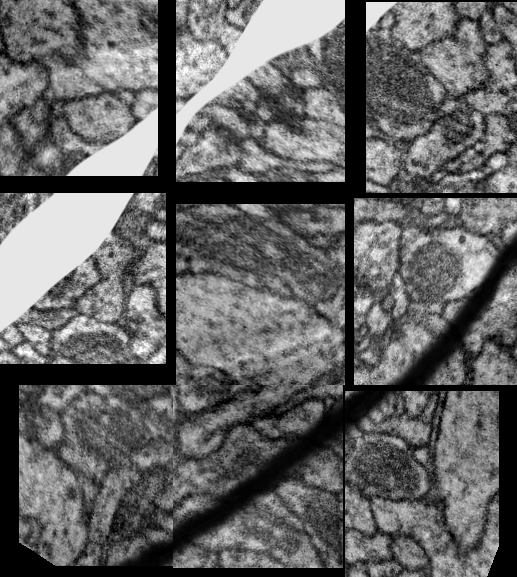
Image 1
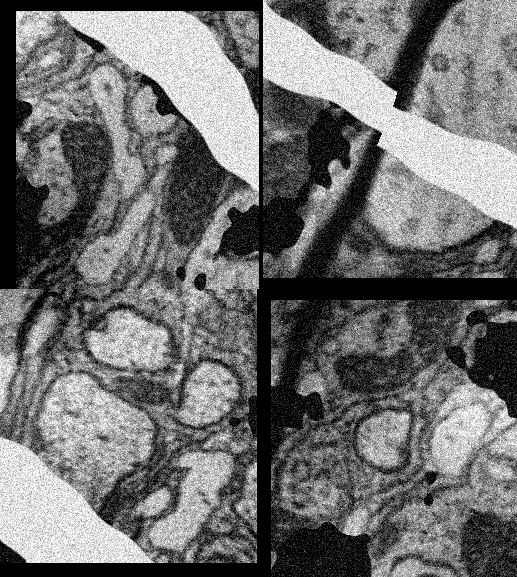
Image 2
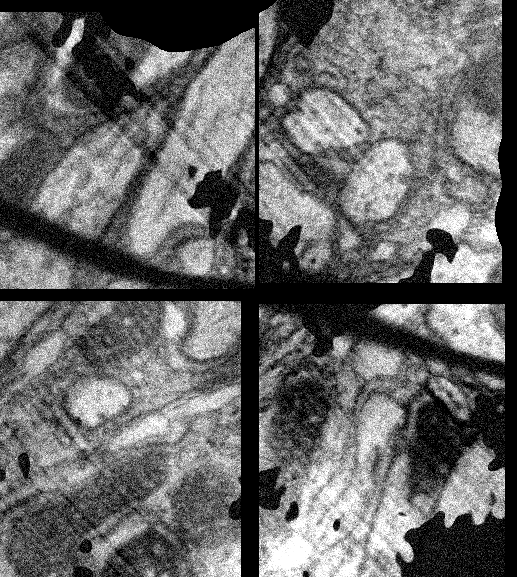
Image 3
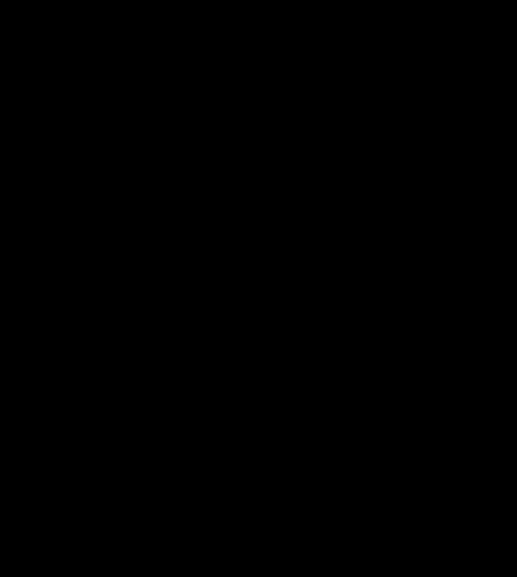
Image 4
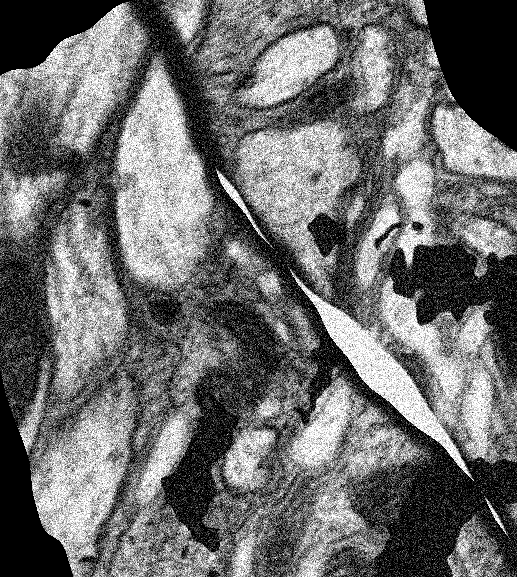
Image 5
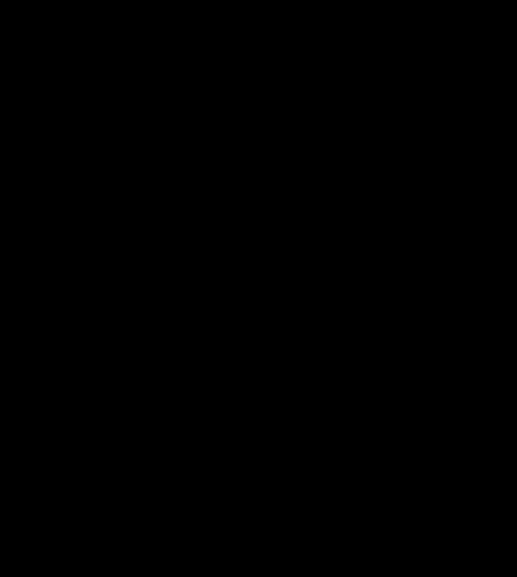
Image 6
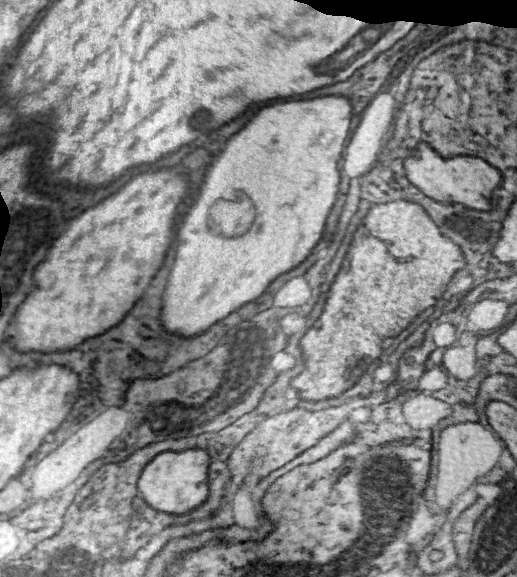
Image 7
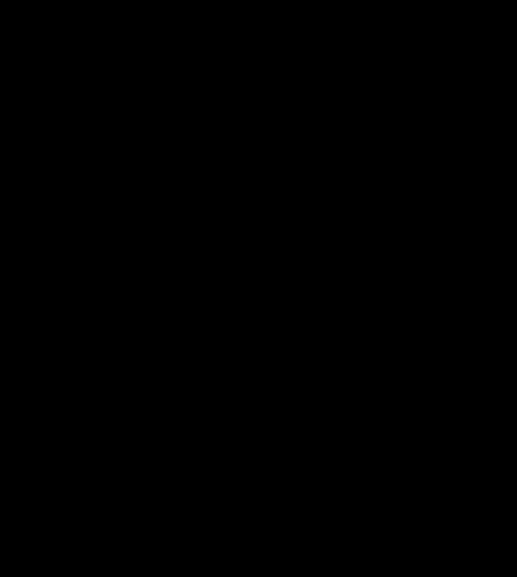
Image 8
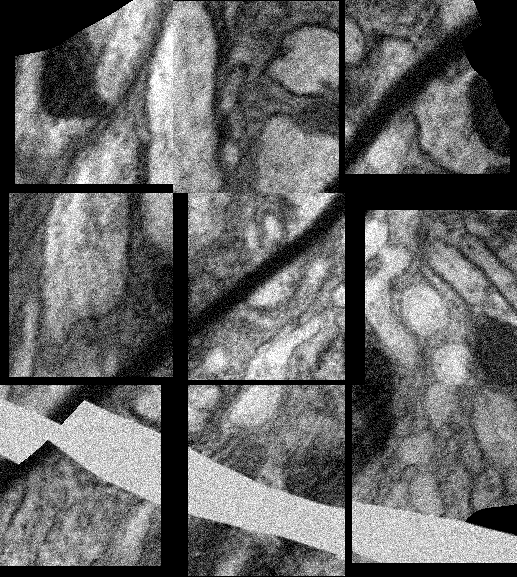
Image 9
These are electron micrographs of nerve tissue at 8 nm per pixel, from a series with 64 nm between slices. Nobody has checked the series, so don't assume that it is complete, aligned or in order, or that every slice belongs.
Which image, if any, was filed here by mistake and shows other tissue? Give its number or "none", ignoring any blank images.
1

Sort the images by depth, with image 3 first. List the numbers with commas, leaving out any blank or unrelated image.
3, 9, 5, 2, 7

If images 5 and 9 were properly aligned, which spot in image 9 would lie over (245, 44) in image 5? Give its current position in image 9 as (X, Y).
(288, 12)

